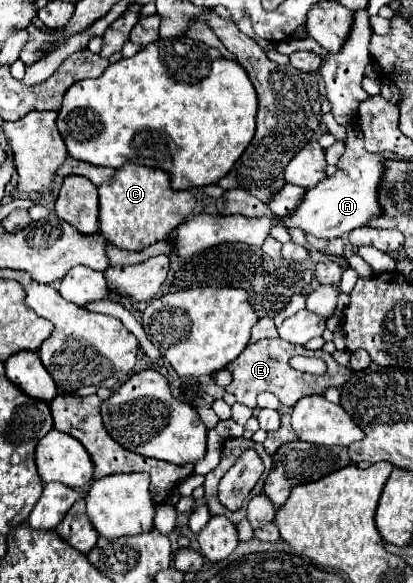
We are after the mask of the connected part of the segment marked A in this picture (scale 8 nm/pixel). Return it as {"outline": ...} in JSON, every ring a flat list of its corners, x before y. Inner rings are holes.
{"outline":[[353,123,347,125,347,133,349,133,347,147,337,163,337,173,319,181,317,187,307,189,307,195,299,205,299,211,295,211,295,215,287,219,281,219,279,225,301,227,305,233,311,233,315,237,333,239,333,237,343,237,349,231,367,225,371,217,381,215,379,185,385,175,387,159,365,151,363,139,359,139,359,129]]}

